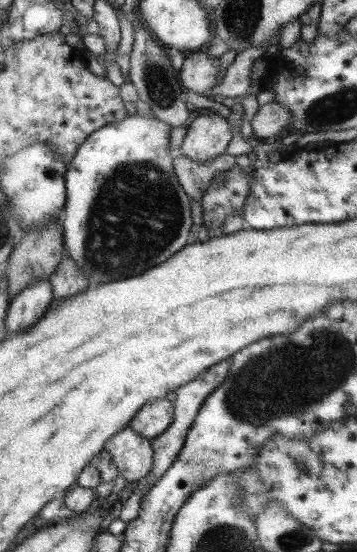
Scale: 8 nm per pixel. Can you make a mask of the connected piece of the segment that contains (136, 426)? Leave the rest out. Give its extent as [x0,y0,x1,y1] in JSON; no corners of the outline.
[128,398,174,439]

